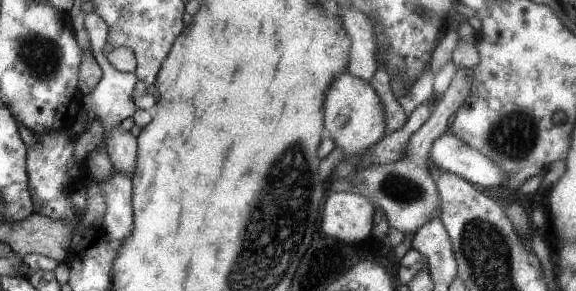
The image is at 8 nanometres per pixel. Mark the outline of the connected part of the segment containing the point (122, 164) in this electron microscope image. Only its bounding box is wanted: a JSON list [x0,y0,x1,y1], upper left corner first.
[102,126,137,179]

